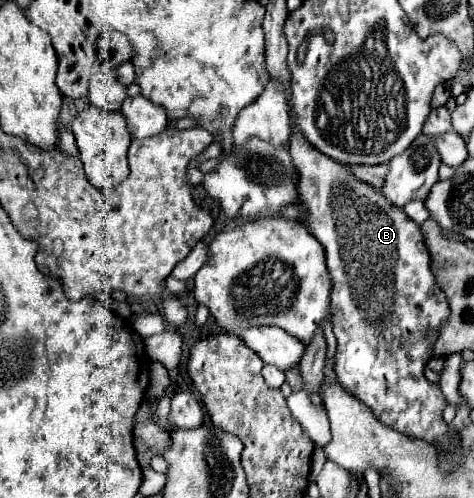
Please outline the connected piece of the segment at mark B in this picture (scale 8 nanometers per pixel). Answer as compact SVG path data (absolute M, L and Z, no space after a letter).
M291 122L291 128L293 134L289 140L289 150L301 174L301 204L309 210L305 224L325 248L327 268L333 282L331 320L333 334L337 338L337 382L349 394L365 402L373 410L375 418L385 426L391 426L411 438L433 442L447 430L441 416L447 400L443 398L439 386L431 384L423 376L423 368L431 360L431 350L439 336L441 324L447 320L449 306L431 274L431 258L423 244L423 234L419 226L409 220L401 208L391 206L379 190L357 180L349 168L315 150L303 138L295 122Z

